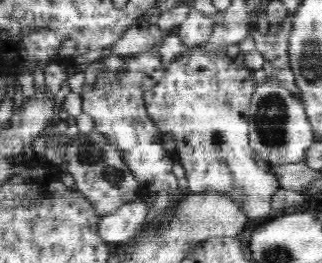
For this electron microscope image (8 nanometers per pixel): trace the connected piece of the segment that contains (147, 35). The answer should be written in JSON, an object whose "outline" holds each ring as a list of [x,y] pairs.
{"outline":[[[147,16],[139,24],[128,28],[117,42],[103,50],[109,56],[133,56],[157,49],[165,36],[166,32],[151,22]]]}

